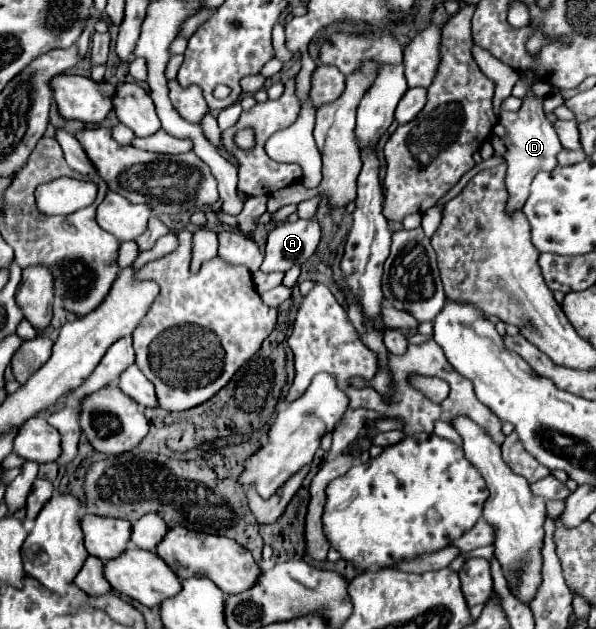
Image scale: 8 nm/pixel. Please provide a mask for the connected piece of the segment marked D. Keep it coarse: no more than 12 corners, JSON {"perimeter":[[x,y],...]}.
{"perimeter":[[532,90],[502,112],[508,210],[528,198],[534,174],[554,170],[562,150]]}

